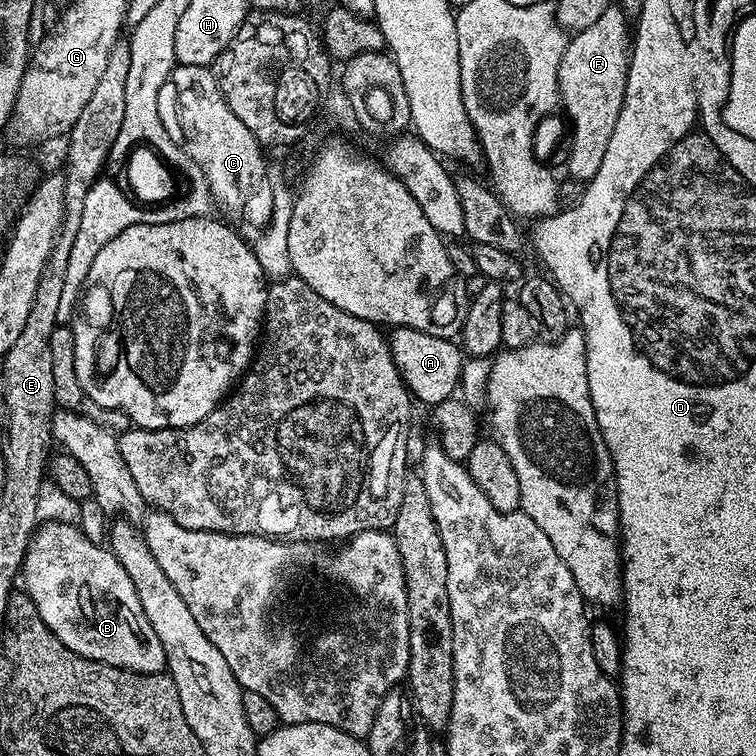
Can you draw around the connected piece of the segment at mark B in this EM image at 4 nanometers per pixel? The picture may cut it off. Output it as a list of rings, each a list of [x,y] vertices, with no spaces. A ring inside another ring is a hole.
[[[44,522],[36,528],[24,554],[22,588],[34,602],[42,622],[46,622],[49,630],[74,650],[74,654],[131,672],[154,674],[165,671],[166,654],[162,642],[158,642],[158,634],[154,634],[150,622],[146,622],[146,614],[142,614],[142,602],[138,602],[130,574],[126,574],[122,562],[114,558],[111,550],[104,544],[90,542],[76,524]]]

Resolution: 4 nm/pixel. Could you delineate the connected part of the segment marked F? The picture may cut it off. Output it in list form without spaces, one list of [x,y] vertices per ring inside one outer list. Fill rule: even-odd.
[[[618,6],[602,10],[601,16],[593,24],[569,39],[566,50],[560,55],[560,104],[572,119],[572,145],[566,165],[567,175],[571,179],[592,180],[594,174],[598,174],[598,166],[602,166],[602,158],[606,158],[610,134],[614,134],[618,114],[624,105],[629,59],[630,20]]]

